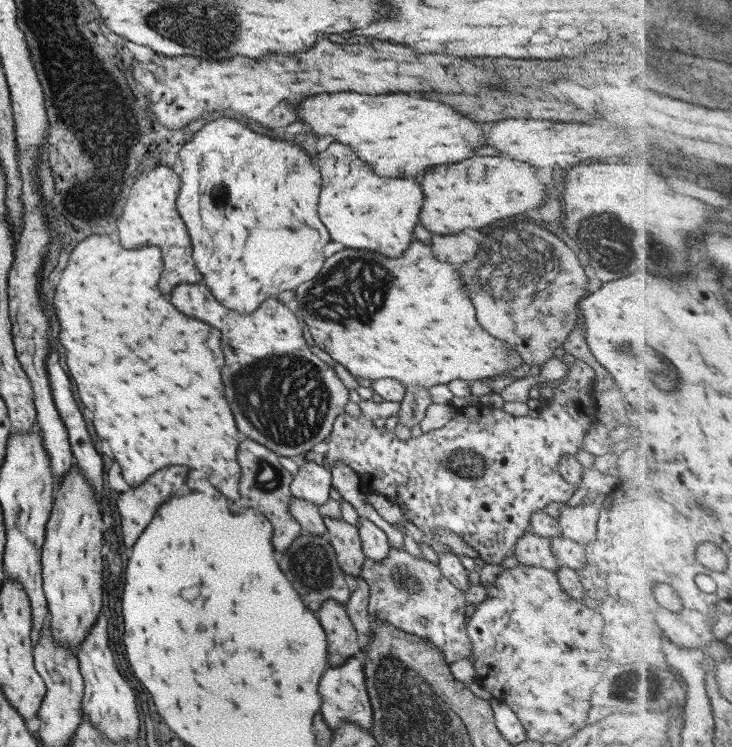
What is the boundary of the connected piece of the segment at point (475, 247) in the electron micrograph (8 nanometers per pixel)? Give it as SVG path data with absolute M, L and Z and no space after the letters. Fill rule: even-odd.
M463 232L436 235L432 238L434 258L440 258L440 262L450 262L457 267L467 263L479 251L479 248L479 242Z

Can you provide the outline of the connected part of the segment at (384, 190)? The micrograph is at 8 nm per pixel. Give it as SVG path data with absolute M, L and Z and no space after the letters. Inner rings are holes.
M334 142L325 148L324 152L321 151L318 154L318 170L322 174L322 194L320 194L320 206L318 206L320 220L326 224L332 240L344 244L345 248L374 250L384 256L396 258L412 243L414 226L418 224L418 214L424 198L422 190L412 180L376 175L372 168L368 168L367 163L360 160L354 152L351 146Z

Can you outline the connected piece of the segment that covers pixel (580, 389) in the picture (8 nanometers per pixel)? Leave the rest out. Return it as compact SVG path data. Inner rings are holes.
M576 359L574 363L569 363L567 375L564 377L564 380L562 380L562 383L554 388L551 401L546 408L543 408L541 416L514 416L505 412L503 409L491 409L489 406L479 404L466 406L456 412L442 428L431 430L430 432L423 432L418 438L415 436L410 437L407 442L398 439L392 431L388 431L385 427L377 428L372 422L373 420L369 417L361 414L355 418L344 411L340 416L335 418L323 466L331 470L331 466L335 465L338 459L342 459L344 462L348 463L350 468L353 468L359 474L364 494L367 492L378 492L378 494L382 494L385 498L392 500L392 502L396 502L400 510L402 510L405 520L412 522L412 524L423 531L426 536L431 537L433 534L433 536L436 537L436 529L438 527L450 530L453 534L462 538L470 548L477 550L482 561L485 561L486 564L500 564L505 558L508 558L508 556L513 556L515 542L520 536L524 536L524 534L529 531L532 514L536 514L536 512L540 512L540 510L546 508L548 503L555 502L566 504L578 489L578 485L568 482L567 479L560 474L559 462L560 459L567 456L567 454L569 454L569 456L575 456L575 454L583 448L585 434L597 421L598 416L596 412L598 411L599 403L597 402L598 395L594 390L594 386L596 385L595 380L595 373L592 367L581 359Z

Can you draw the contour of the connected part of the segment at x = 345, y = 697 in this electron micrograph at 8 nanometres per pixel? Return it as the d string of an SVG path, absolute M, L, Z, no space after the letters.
M350 657L340 666L328 667L324 678L320 678L320 696L322 696L322 716L330 729L342 725L344 721L356 723L361 729L371 730L373 710L365 685L362 657Z

